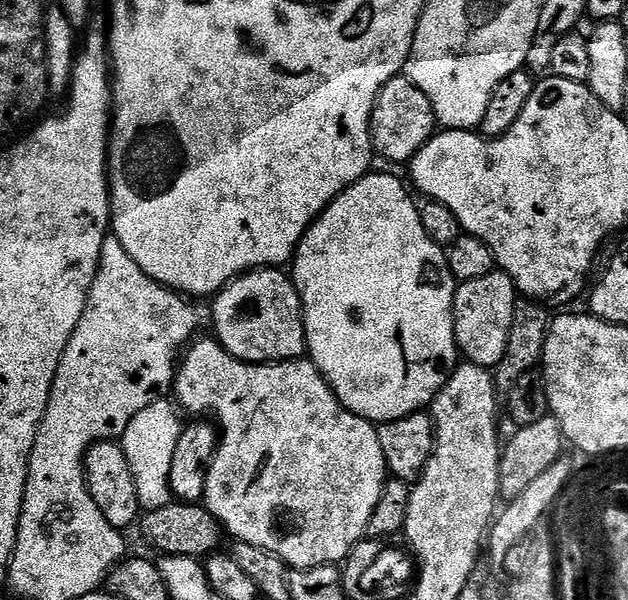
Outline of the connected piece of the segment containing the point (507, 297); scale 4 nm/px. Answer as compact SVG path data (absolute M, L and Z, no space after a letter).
M503 272L482 276L482 280L461 282L456 287L456 344L467 361L496 368L508 357L510 332L518 305L518 291L512 277Z

